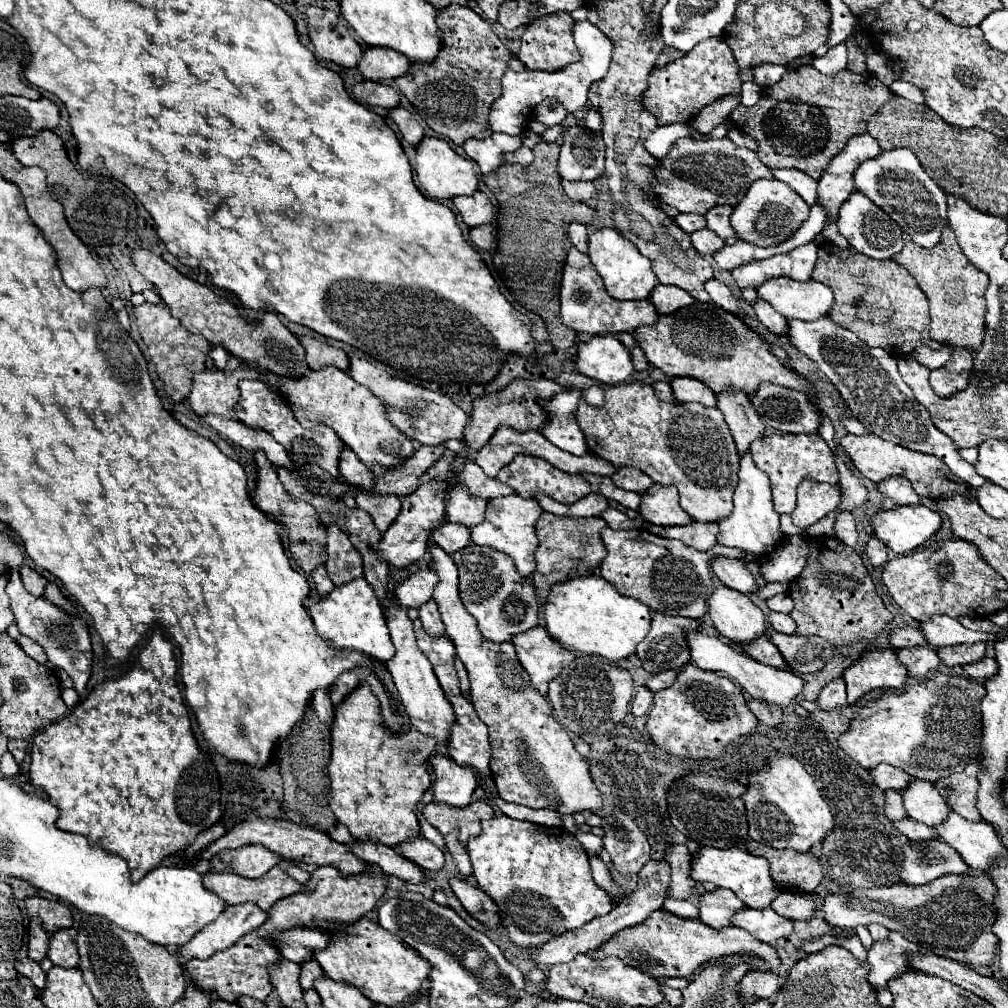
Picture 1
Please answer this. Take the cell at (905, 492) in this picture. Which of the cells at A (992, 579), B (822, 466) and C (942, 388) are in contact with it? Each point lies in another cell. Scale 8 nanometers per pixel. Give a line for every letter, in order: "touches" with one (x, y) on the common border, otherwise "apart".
A: apart
B: apart
C: apart

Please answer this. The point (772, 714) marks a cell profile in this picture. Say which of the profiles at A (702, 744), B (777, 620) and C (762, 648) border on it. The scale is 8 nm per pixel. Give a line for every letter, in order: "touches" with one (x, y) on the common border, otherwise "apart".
A: touches (752, 712)
B: apart
C: apart

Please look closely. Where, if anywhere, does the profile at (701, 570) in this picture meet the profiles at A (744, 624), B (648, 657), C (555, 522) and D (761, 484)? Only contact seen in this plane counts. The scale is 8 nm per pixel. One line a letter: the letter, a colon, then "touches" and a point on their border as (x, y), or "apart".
A: touches (707, 601)
B: touches (677, 616)
C: touches (604, 547)
D: touches (731, 546)

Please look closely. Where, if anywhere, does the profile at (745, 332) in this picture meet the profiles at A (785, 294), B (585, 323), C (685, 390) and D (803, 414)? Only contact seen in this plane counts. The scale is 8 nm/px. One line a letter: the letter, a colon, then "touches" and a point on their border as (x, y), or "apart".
A: apart
B: touches (648, 324)
C: touches (699, 380)
D: touches (781, 386)

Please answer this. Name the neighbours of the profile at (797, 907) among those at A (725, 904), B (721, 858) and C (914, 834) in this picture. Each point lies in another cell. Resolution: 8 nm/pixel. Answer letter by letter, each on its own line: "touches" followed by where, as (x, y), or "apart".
A: apart
B: touches (776, 898)
C: apart

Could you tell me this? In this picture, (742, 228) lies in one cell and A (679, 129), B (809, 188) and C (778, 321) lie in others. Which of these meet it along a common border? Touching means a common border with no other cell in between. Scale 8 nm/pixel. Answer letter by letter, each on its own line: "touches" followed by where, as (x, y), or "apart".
A: apart
B: touches (793, 190)
C: apart

